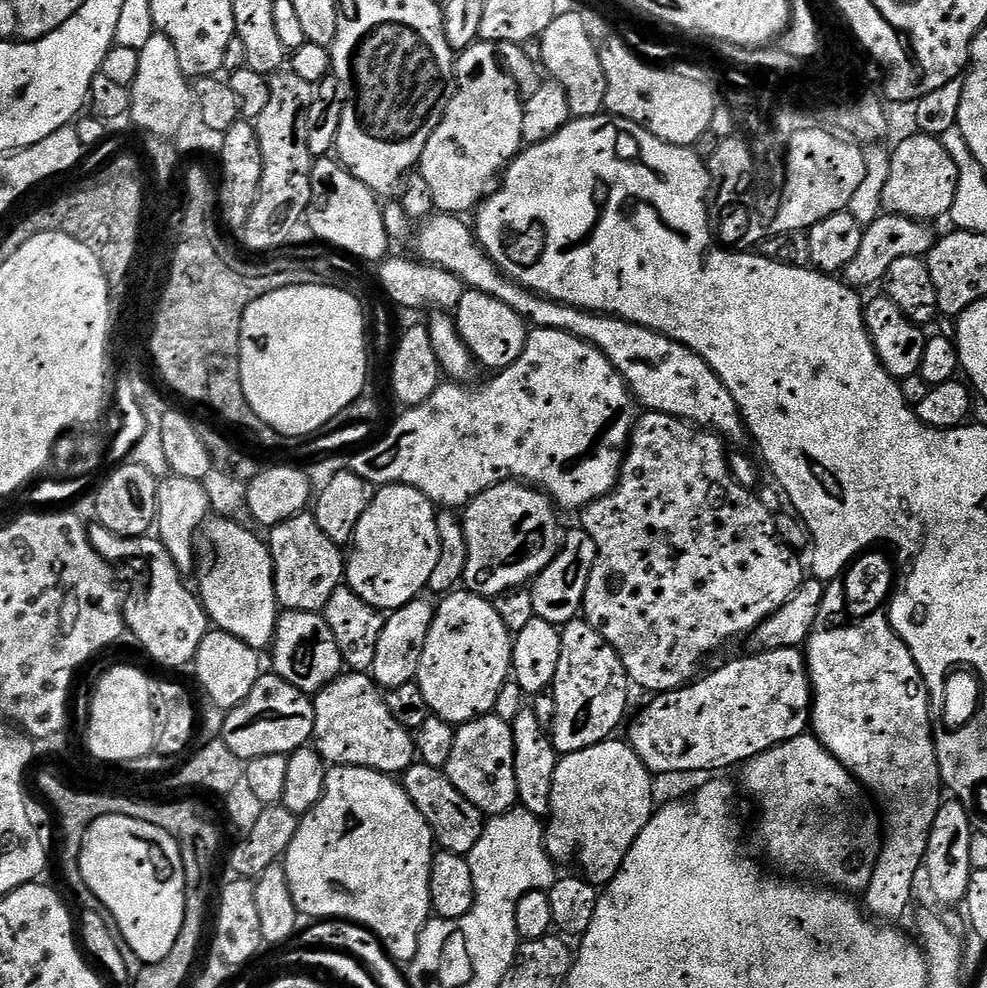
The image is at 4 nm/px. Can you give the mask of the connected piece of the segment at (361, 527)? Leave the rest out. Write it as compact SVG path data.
M409 484L377 487L376 497L356 527L352 556L350 552L346 560L347 587L381 610L395 610L417 599L427 589L438 562L437 515L432 501Z

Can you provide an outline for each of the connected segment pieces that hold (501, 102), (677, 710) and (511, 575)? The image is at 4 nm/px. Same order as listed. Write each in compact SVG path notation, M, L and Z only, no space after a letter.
M477 42L455 57L454 87L447 97L444 116L434 134L430 134L430 142L426 142L426 150L422 150L422 158L418 165L418 175L426 178L426 186L430 186L433 205L441 213L471 213L496 191L498 177L522 151L523 113L524 100L514 78L508 73L498 55L497 45Z
M783 648L769 652L756 650L751 654L753 656L744 656L714 669L709 676L701 675L683 688L653 695L649 699L652 701L636 717L631 717L626 740L649 772L657 777L672 776L675 772L720 774L723 768L732 768L735 764L743 766L763 752L809 731L812 686L808 683L805 653L800 648Z
M505 482L495 484L490 490L478 494L463 509L462 523L466 534L466 570L463 587L479 596L495 598L511 588L527 585L535 580L536 575L560 552L562 543L562 527L558 517L558 509L549 496L535 487L523 482Z

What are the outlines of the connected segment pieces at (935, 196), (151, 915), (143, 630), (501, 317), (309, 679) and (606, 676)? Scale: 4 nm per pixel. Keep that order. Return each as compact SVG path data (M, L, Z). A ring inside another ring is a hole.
M917 131L916 136L908 136L897 148L891 149L892 161L890 174L882 190L881 206L885 213L894 216L905 216L911 220L933 222L939 216L947 217L954 206L954 194L958 194L958 166L954 166L954 158L946 150L943 139L939 136L929 136Z
M103 816L86 830L78 863L86 886L98 898L100 908L108 911L107 915L118 922L122 938L130 942L130 950L138 954L141 965L162 962L162 958L174 950L174 942L178 942L188 905L188 881L184 879L184 863L178 842L174 842L166 830L139 820L137 816Z
M145 534L123 541L124 552L132 563L132 572L140 583L140 589L133 594L132 600L125 599L122 607L124 609L124 622L129 633L136 635L136 640L157 660L168 668L184 668L195 661L198 654L198 646L202 646L202 638L210 631L208 615L201 604L200 597L195 591L192 592L184 585L185 573L174 562L170 550L155 535Z
M466 290L462 294L462 302L458 302L454 313L456 328L472 354L477 365L491 370L509 368L522 354L528 341L529 325L506 302L498 302L498 298L490 298L490 294L482 294Z
M281 611L270 654L271 671L290 682L290 686L309 694L320 692L326 685L334 683L346 668L342 650L338 650L338 642L334 642L334 630L330 630L319 612Z
M577 618L563 625L559 631L561 654L550 687L557 713L554 714L550 735L557 753L567 754L586 750L609 739L615 733L612 731L620 723L625 723L629 715L630 681L614 646L610 646L610 642L606 642L606 638L602 638L602 634L598 634L598 630L594 630L587 620Z

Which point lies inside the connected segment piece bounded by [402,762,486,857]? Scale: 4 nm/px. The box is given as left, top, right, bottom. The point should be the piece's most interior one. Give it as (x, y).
(455, 822)

